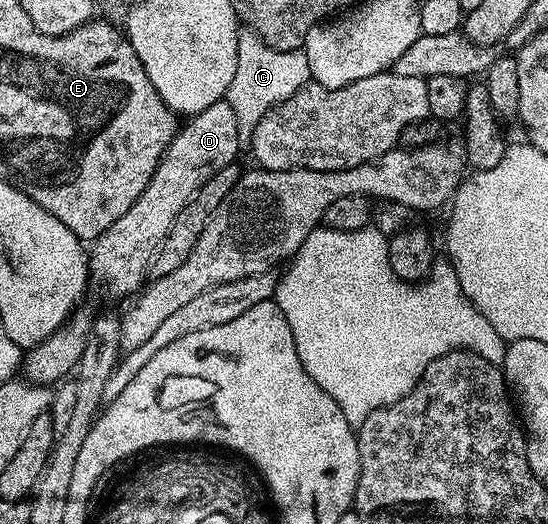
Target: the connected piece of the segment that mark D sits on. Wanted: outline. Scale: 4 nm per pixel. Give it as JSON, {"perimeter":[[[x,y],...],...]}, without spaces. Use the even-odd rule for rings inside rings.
{"perimeter":[[[228,100],[211,103],[207,111],[199,111],[186,121],[189,122],[186,125],[184,122],[171,139],[169,150],[161,157],[155,175],[131,211],[127,211],[123,219],[115,219],[115,223],[111,223],[111,227],[107,227],[107,231],[92,242],[89,253],[92,280],[105,285],[106,291],[113,297],[136,294],[146,284],[157,249],[167,239],[171,223],[175,223],[179,211],[191,203],[199,187],[203,187],[215,171],[223,171],[223,167],[238,160],[237,149],[242,148],[239,123],[235,121],[235,111],[231,111]]]}

